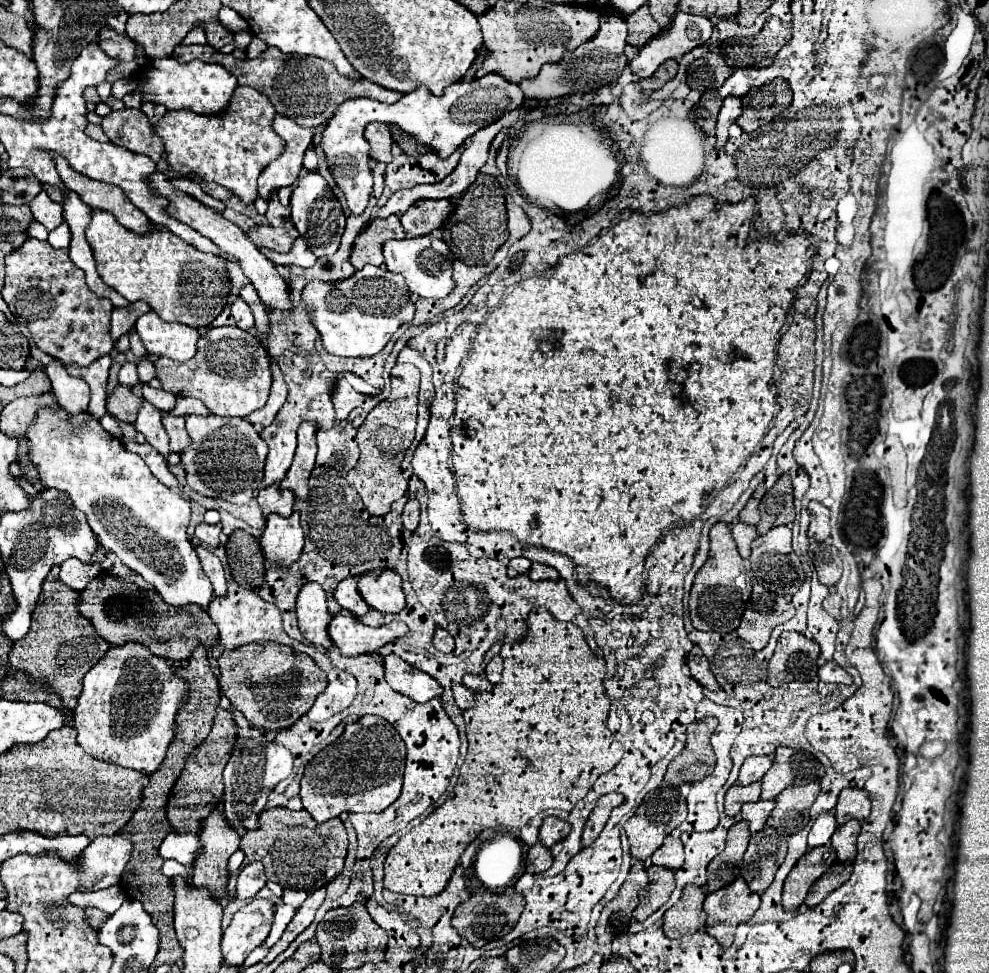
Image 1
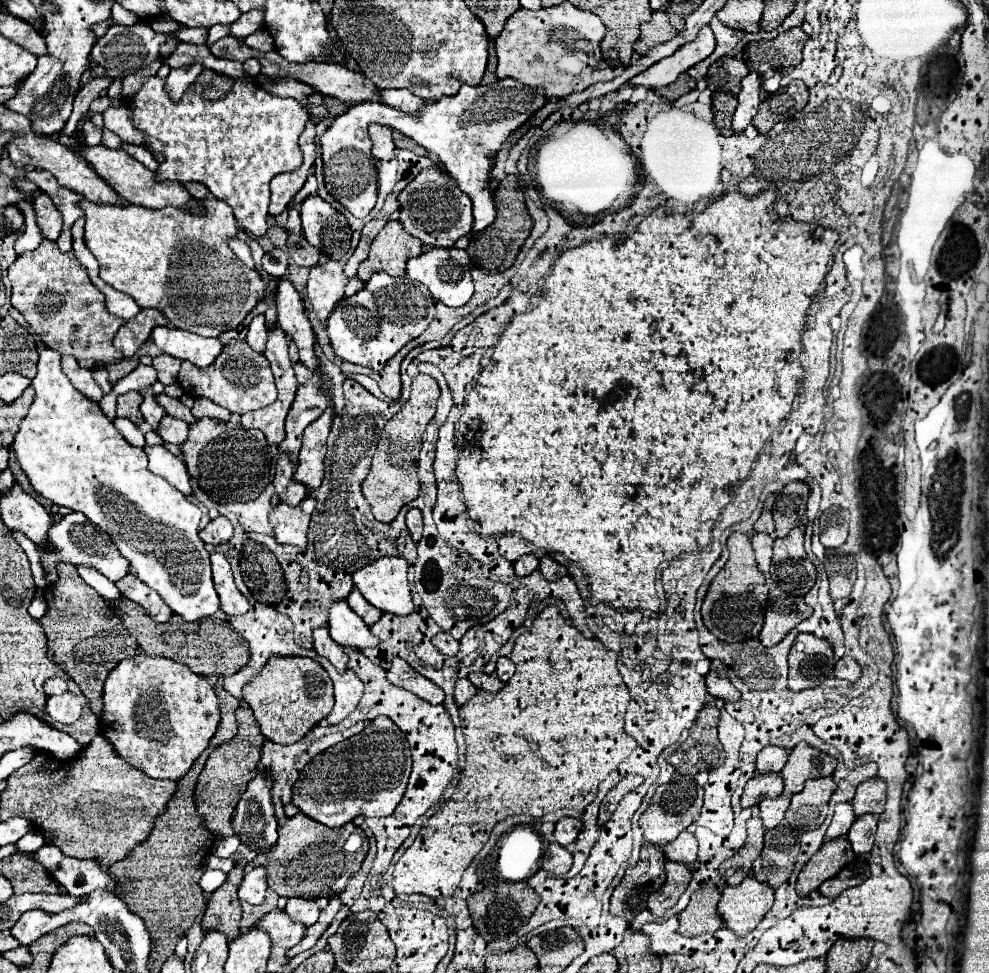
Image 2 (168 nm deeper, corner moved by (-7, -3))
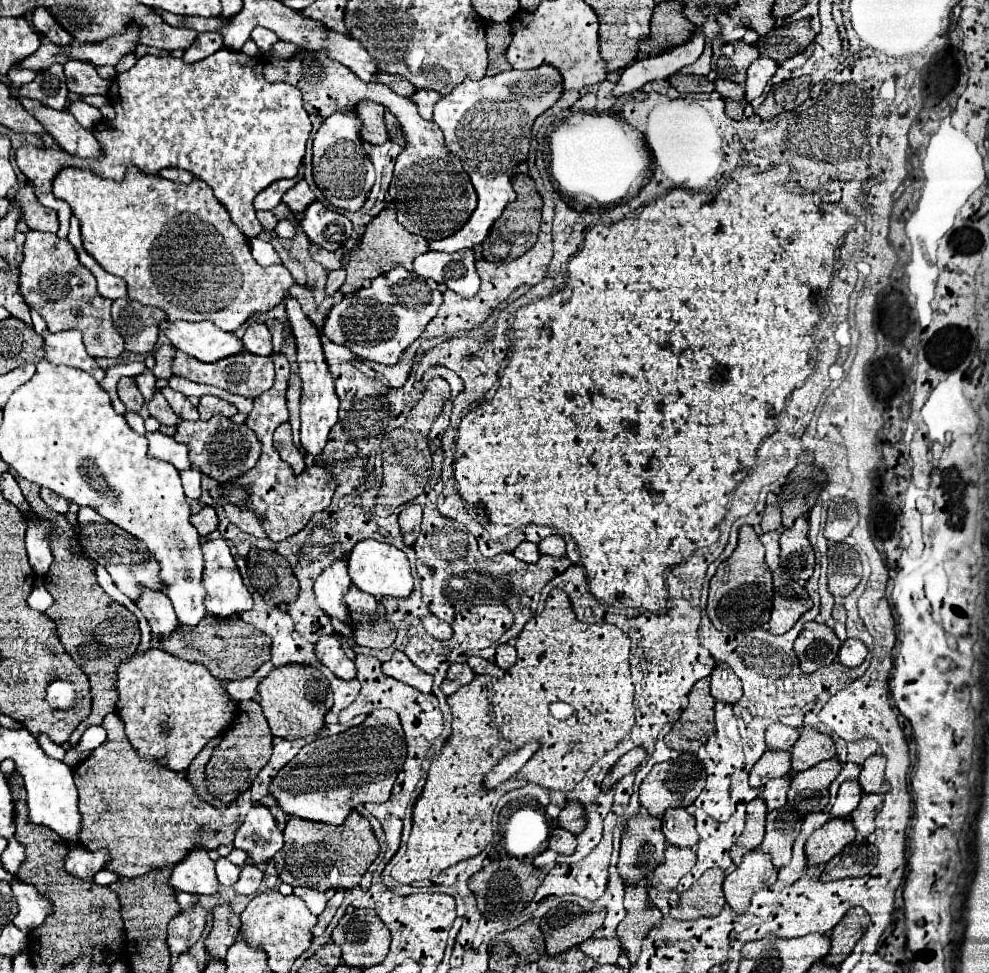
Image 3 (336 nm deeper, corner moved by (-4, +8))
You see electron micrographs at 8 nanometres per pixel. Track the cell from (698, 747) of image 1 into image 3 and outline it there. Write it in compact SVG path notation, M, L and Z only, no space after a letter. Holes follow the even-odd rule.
M704 677L688 693L688 705L666 735L670 749L696 753L714 735L714 699L710 697L708 683L708 677Z

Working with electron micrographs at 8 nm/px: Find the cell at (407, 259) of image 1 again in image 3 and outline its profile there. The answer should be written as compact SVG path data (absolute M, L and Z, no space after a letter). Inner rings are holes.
M464 249L458 253L428 251L414 261L420 277L430 277L462 297L472 297L480 289L480 277L474 267L474 253Z

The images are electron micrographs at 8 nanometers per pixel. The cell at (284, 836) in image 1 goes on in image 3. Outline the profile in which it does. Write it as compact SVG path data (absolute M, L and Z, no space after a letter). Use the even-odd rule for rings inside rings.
M352 811L342 827L328 823L304 821L300 817L290 817L284 829L284 847L274 855L276 871L284 883L292 887L316 887L320 891L328 889L352 889L360 883L362 875L374 863L380 853L378 839L366 817Z

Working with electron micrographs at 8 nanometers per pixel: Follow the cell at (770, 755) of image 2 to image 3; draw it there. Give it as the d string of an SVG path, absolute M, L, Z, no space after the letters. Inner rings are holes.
M780 721L772 723L768 729L766 729L766 743L768 743L768 749L782 749L782 751L790 751L792 745L798 741L800 737L800 731L794 729L794 727L788 727Z

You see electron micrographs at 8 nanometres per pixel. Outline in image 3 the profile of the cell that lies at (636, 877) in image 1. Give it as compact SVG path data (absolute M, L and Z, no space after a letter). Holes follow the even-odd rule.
M636 813L634 817L626 819L624 833L622 833L620 861L618 861L618 871L624 877L626 885L636 885L642 877L648 877L654 871L656 863L664 861L664 849L666 849L666 839L662 833L662 817Z

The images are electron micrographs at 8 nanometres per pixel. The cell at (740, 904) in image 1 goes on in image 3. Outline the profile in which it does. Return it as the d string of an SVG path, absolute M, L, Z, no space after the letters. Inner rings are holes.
M760 849L748 851L742 857L742 863L724 879L726 903L736 911L744 911L750 905L752 895L758 889L772 885L776 877L778 869L772 865L768 853Z

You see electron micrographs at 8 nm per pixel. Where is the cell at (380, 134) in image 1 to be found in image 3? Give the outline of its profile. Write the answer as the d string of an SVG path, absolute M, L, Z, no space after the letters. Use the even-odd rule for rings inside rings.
M360 101L356 107L356 115L362 121L360 135L364 141L372 145L382 145L388 141L384 127L384 107L374 101Z

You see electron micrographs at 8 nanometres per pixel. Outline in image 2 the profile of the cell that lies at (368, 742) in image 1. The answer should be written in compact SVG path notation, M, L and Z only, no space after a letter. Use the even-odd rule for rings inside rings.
M377 716L363 732L317 754L301 770L293 804L327 828L339 828L355 816L391 816L407 790L409 774L411 748L405 734L387 716Z

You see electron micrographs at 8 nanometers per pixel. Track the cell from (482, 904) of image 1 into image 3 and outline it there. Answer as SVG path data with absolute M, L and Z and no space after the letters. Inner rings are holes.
M502 855L500 859L492 859L490 865L482 867L478 873L474 873L468 879L468 887L478 901L480 913L486 919L498 921L498 919L506 919L510 915L520 915L522 909L534 899L534 893L536 893L538 885L542 883L542 879L544 879L544 873L534 863L524 863L524 861L518 861L516 857Z

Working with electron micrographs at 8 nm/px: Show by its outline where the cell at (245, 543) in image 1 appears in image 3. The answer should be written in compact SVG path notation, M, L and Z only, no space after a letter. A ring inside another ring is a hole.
M252 549L248 559L248 577L252 579L252 587L262 595L262 599L268 603L268 605L282 605L282 603L292 603L296 597L298 597L298 581L296 581L296 575L292 573L290 569L290 563L288 559L276 555L274 551L264 551L264 549Z

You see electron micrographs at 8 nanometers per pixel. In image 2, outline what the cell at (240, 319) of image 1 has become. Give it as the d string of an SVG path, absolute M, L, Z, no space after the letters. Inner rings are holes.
M257 314L253 316L251 324L249 324L249 330L247 330L247 344L251 348L255 348L257 352L263 352L265 350L265 340L267 340L267 326L265 326L265 316L263 314Z

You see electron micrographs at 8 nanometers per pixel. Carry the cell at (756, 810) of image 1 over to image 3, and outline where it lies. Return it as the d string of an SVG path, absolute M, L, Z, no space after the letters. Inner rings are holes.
M780 777L780 779L770 779L764 789L762 789L762 797L768 805L768 809L780 809L786 805L786 793L790 787L790 779L788 777Z

